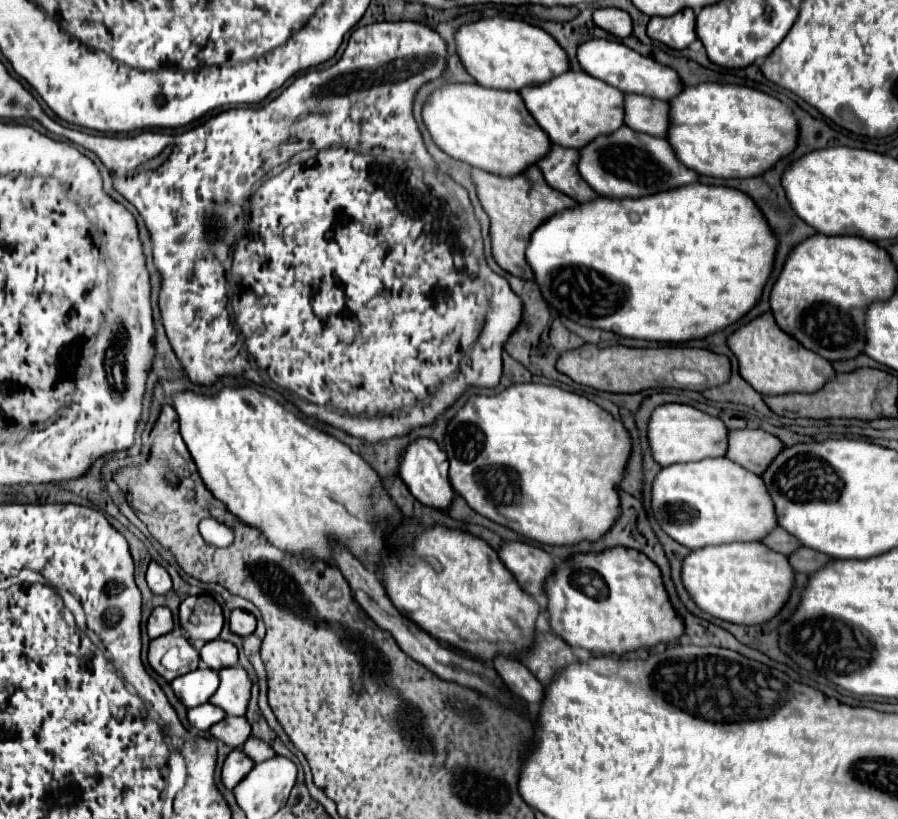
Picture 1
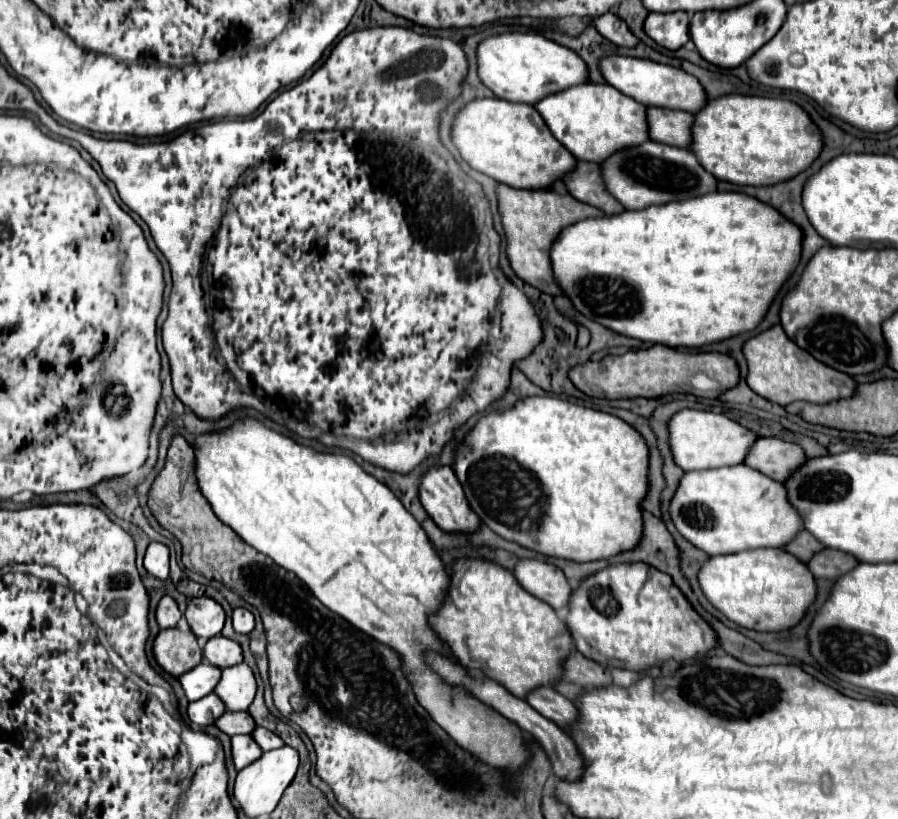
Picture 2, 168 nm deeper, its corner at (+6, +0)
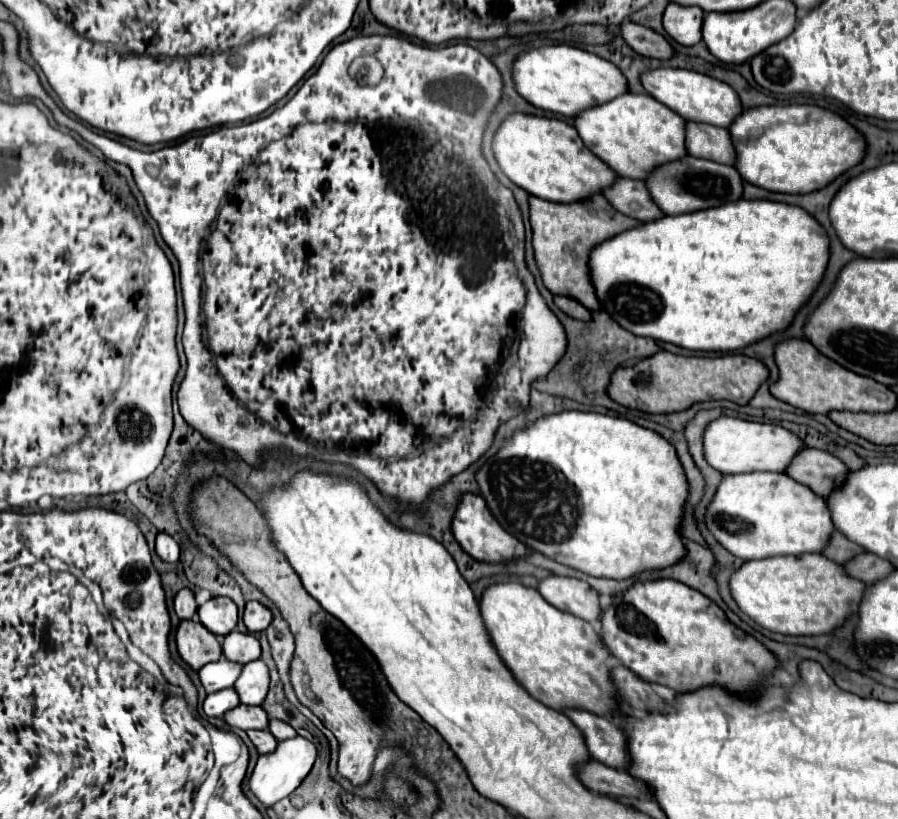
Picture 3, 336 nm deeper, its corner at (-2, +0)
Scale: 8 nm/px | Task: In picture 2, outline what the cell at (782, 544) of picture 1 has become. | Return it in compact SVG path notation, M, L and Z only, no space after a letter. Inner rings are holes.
M802 530L794 542L790 542L784 550L790 550L790 554L794 554L798 560L802 562L808 562L816 552L824 550L824 544L818 542L810 532Z

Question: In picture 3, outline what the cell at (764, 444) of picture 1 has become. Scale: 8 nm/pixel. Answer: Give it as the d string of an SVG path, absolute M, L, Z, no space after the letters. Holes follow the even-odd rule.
M802 448L786 468L788 476L824 498L834 490L834 486L842 484L846 472L848 468L844 466L844 462L816 448Z

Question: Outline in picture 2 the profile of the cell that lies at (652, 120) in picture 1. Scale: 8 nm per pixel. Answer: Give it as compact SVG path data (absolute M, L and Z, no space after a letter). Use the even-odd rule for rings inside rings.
M648 108L650 116L650 138L676 148L690 148L694 116L680 110Z

